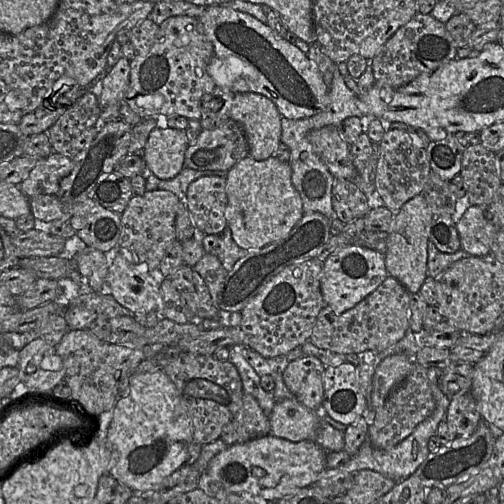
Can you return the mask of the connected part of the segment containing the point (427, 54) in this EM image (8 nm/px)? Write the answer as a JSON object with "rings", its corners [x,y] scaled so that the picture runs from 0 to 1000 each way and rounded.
{"rings":[[[825,26],[813,42],[794,54],[734,121],[744,167],[794,175],[839,145],[855,145],[879,127],[907,115],[907,95],[885,60],[883,48],[857,28]]]}

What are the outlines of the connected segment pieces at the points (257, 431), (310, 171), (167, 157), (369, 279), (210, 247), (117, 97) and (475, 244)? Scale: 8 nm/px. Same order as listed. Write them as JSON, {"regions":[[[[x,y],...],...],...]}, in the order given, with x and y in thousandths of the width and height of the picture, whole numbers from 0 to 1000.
{"regions":[[[[496,782],[482,784],[478,806],[464,831],[466,851],[472,859],[472,879],[536,861],[534,827]]],[[[635,222],[619,232],[595,238],[569,236],[560,230],[558,284],[575,298],[575,319],[571,323],[579,335],[579,363],[597,389],[603,425],[633,421],[651,435],[663,437],[669,435],[669,429],[659,409],[659,375],[667,353],[625,304],[613,278],[613,266],[619,258],[661,250],[657,242],[643,242],[643,236],[649,236],[649,222]]],[[[317,242],[298,262],[282,302],[290,339],[315,355],[341,355],[365,333],[371,292],[367,258],[341,256]]],[[[706,484],[667,494],[641,520],[637,546],[641,595],[667,623],[677,623],[746,575],[770,546],[760,502]]],[[[452,448],[435,464],[407,466],[401,484],[407,502],[431,508],[450,540],[490,502],[466,482]]],[[[240,113],[214,139],[202,161],[192,159],[179,171],[179,181],[192,179],[200,218],[214,208],[238,206],[244,200],[244,187],[256,169],[256,155],[258,121]]],[[[935,407],[905,442],[915,494],[933,508],[964,508],[992,454],[964,429],[962,413]]]]}

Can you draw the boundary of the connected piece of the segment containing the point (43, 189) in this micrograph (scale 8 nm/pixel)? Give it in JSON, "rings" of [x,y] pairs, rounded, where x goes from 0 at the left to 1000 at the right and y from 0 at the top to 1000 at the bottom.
{"rings":[[[103,302],[63,335],[38,373],[56,395],[75,387],[113,387],[121,357],[137,347],[143,335],[143,310]]]}

